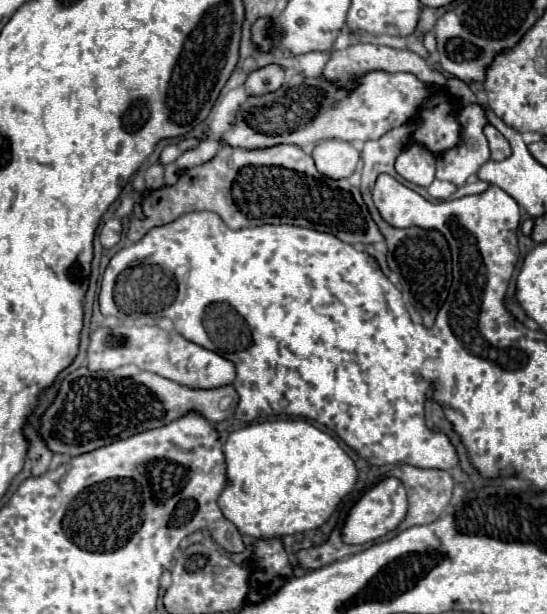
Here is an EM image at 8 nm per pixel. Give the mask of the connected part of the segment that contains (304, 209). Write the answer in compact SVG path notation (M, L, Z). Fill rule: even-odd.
M279 143L277 147L263 147L263 149L237 149L223 145L215 159L211 159L205 165L185 169L173 187L163 187L159 191L149 193L149 197L143 197L143 213L147 219L139 221L131 217L129 227L129 241L139 241L151 231L153 227L161 227L165 223L173 223L173 219L179 219L185 213L191 211L213 211L217 213L229 229L245 229L245 227L259 227L259 225L297 225L297 227L309 227L321 233L331 233L339 237L341 241L349 245L373 245L379 241L385 241L381 231L377 229L363 197L357 187L353 187L347 179L325 179L313 163L313 157L303 153L297 145L285 145Z

